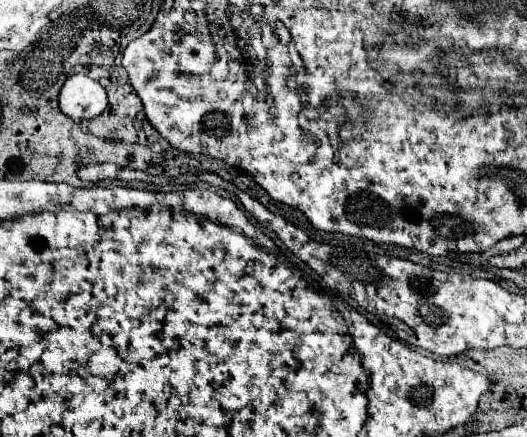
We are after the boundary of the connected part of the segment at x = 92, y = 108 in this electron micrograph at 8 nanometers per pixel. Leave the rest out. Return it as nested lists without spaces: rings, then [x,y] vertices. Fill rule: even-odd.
[[[86,74],[68,76],[58,94],[60,110],[74,122],[92,120],[108,106],[106,90]]]

